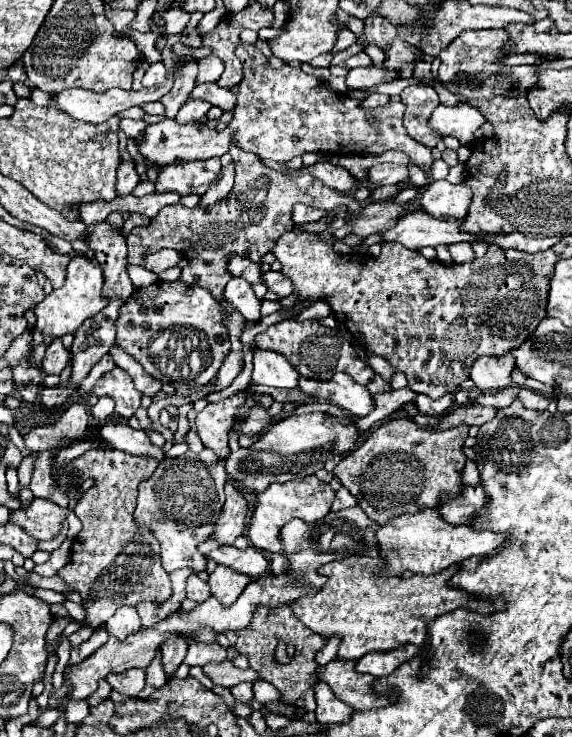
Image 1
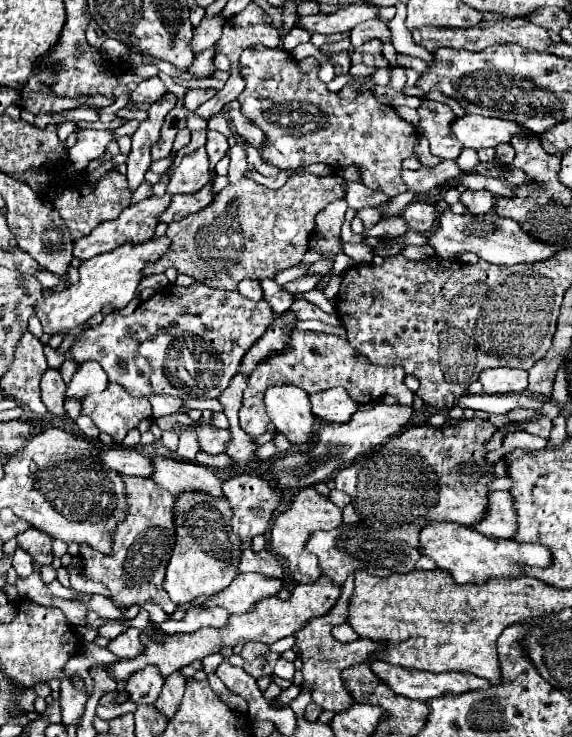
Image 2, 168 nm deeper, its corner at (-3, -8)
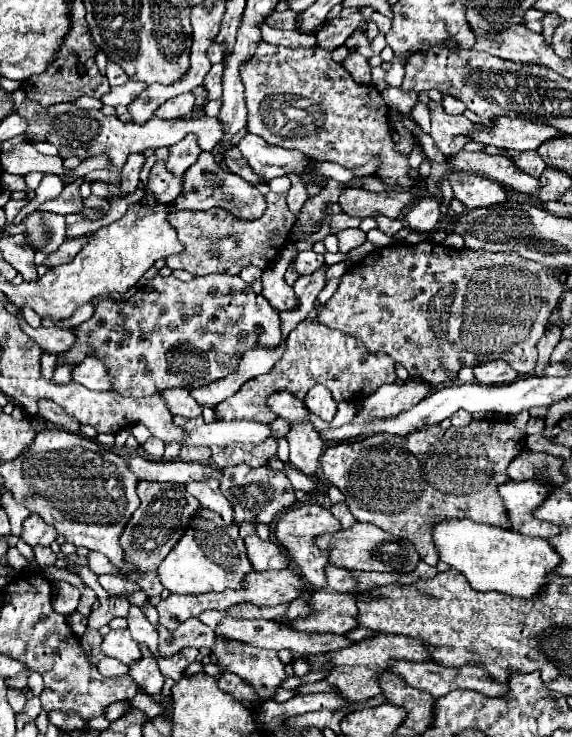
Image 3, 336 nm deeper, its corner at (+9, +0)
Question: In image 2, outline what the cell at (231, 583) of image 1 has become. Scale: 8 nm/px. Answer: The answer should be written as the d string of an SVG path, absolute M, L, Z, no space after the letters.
M238 574L236 580L218 594L214 594L206 604L208 606L222 606L230 614L244 614L248 612L258 600L278 594L282 582L276 578L256 576L256 574Z

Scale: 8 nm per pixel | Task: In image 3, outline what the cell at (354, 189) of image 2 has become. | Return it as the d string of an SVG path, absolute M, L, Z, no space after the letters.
M348 188L340 194L342 212L354 218L386 216L386 218L404 218L406 210L414 202L410 192L368 192L362 188Z

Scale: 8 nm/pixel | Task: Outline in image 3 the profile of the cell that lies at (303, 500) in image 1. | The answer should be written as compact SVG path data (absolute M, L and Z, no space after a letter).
M302 504L302 506L296 506L280 516L280 520L276 524L276 538L284 546L288 556L294 560L298 570L302 572L302 578L312 588L326 588L326 572L324 570L330 564L330 558L328 558L328 554L322 554L322 550L316 546L314 540L322 534L340 532L340 530L342 530L342 526L330 510L326 510L318 504Z

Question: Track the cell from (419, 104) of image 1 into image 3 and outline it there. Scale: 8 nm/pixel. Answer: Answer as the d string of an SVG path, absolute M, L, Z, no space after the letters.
M430 102L430 116L432 116L432 132L436 146L442 150L444 156L456 156L466 142L470 142L470 132L484 130L482 124L470 122L466 116L450 116L444 108L436 102Z

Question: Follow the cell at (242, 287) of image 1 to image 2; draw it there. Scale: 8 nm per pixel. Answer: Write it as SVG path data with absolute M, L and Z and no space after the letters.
M242 280L238 284L238 292L248 300L260 300L262 298L262 288L260 288L258 280Z

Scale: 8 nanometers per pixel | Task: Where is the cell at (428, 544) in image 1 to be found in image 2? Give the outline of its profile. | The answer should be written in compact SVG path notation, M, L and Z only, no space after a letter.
M432 522L420 530L420 552L436 562L436 566L448 572L458 584L484 582L494 576L520 576L520 566L548 566L550 552L540 544L520 544L514 540L484 536L468 526L454 522Z

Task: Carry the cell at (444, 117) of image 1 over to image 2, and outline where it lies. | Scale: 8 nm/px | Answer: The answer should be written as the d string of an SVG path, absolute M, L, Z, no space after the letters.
M466 114L454 118L450 130L462 142L464 148L474 148L474 150L498 146L500 142L510 142L512 134L530 134L516 122L486 118L478 114Z

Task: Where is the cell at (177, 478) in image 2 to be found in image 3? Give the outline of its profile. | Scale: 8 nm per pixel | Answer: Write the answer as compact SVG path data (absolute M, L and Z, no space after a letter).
M204 480L204 482L190 482L186 484L186 490L202 504L202 508L210 508L216 514L220 514L226 524L236 524L234 522L234 510L228 502L228 498L220 492L216 480Z

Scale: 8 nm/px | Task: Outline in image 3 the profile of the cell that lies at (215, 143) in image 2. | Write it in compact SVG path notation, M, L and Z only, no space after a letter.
M202 152L192 168L184 174L184 192L178 196L172 204L172 212L176 210L210 210L210 208L222 208L228 214L240 218L240 220L258 220L266 210L266 200L258 192L256 186L244 182L238 176L232 176L228 172L222 172L222 168L214 162L214 156L210 152Z

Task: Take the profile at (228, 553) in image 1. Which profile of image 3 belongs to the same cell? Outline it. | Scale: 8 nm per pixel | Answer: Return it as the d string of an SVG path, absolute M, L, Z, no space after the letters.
M256 534L246 536L248 560L252 560L254 570L282 570L288 568L290 558L282 550L282 546L274 540L260 540Z

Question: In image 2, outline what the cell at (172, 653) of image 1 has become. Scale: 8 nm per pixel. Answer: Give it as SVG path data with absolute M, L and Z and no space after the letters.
M172 672L172 676L166 678L164 688L160 692L160 700L156 700L156 706L166 714L166 718L174 716L174 712L182 700L184 688L186 688L186 678L180 672Z

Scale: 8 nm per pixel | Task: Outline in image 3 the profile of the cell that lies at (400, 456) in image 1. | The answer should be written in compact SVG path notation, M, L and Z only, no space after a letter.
M474 420L466 428L452 426L442 430L440 426L432 426L412 432L412 436L380 434L362 442L334 444L324 450L320 464L326 480L344 492L346 504L358 522L370 522L384 532L412 540L420 558L426 564L436 566L440 556L432 540L432 526L442 520L470 518L480 524L492 524L510 530L512 524L508 520L508 510L498 496L498 486L510 480L506 468L524 450L524 440L526 432L518 430L508 420Z

